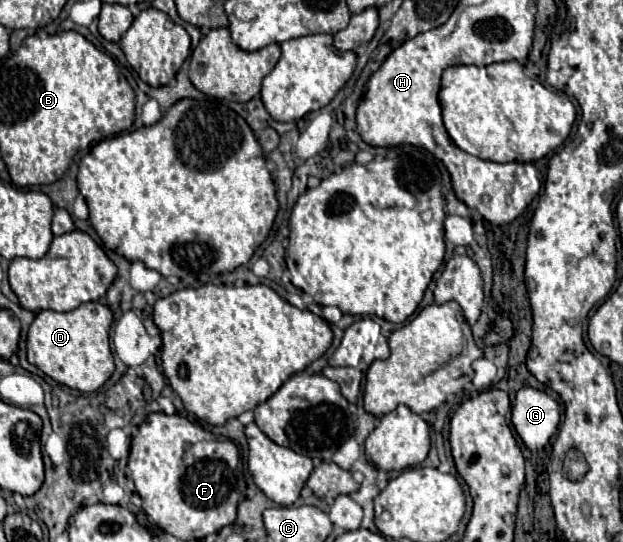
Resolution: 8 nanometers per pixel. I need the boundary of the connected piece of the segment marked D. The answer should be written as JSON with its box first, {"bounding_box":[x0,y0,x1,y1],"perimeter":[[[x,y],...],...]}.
{"bounding_box":[28,301,114,393],"perimeter":[[[98,301],[82,303],[68,313],[40,311],[28,331],[28,361],[70,389],[78,389],[80,393],[98,391],[114,373],[108,341],[112,321],[112,311]]]}

